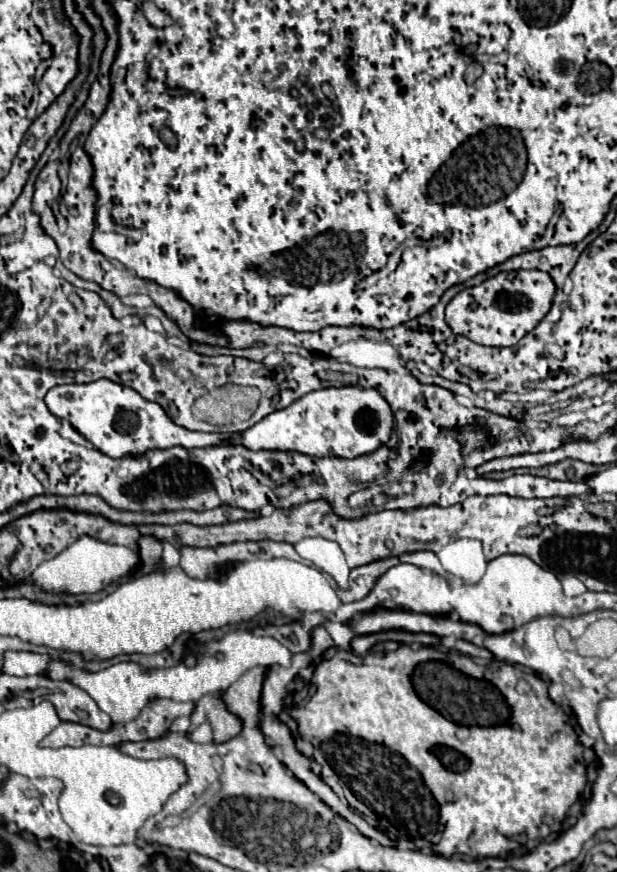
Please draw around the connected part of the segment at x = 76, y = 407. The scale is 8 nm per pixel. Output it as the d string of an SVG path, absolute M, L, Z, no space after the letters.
M97 380L91 384L65 384L55 386L47 392L45 402L49 410L61 418L71 422L71 426L83 434L99 452L111 458L123 456L143 456L149 450L159 448L205 448L205 446L219 446L233 442L231 434L205 434L205 432L191 432L171 422L165 410L141 398L135 390L115 384L111 380Z

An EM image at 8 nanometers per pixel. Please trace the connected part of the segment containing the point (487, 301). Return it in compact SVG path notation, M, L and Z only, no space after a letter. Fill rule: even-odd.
M543 270L499 272L475 288L459 292L445 308L447 324L455 334L461 334L483 346L515 346L529 334L551 310L557 288L553 278Z

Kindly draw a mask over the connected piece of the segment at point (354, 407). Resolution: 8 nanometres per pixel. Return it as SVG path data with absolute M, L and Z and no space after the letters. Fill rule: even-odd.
M341 386L305 394L291 406L265 416L261 422L241 432L237 442L249 450L301 452L317 458L357 458L381 448L389 440L391 428L393 412L379 392L357 386Z

